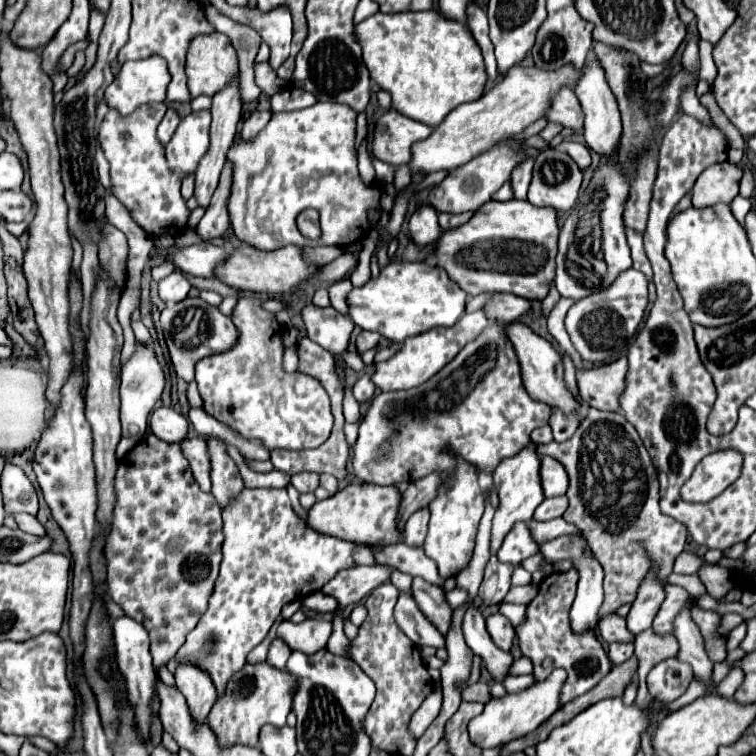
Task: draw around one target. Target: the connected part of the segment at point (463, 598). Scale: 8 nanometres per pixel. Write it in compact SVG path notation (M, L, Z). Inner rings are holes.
M455 587L451 591L445 591L443 589L443 593L445 593L445 601L451 605L451 609L457 609L457 607L469 603L469 597L467 597L467 591L465 589L459 589L459 587Z

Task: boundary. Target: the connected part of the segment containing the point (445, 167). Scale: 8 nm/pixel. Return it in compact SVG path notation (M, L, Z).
M521 65L511 67L507 75L493 85L491 91L487 91L477 101L461 103L445 117L445 121L439 127L433 129L433 133L427 139L417 141L411 147L411 161L407 163L411 175L451 171L467 163L471 157L479 155L481 151L489 149L499 139L523 133L525 127L529 127L533 121L537 121L547 113L553 95L563 85L575 85L579 77L581 71L573 69L571 65L565 65L557 71L541 71L537 67L521 67Z

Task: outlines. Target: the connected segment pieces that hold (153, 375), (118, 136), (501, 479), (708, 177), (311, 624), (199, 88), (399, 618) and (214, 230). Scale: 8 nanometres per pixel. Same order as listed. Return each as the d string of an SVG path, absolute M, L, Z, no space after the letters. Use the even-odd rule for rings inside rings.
M135 343L135 353L127 359L121 371L121 423L123 423L123 437L141 439L147 431L149 415L155 407L155 403L161 399L161 393L165 389L165 373L155 357L155 351L151 343Z
M165 103L139 105L127 117L117 113L117 109L109 109L99 127L99 143L111 167L111 191L129 211L131 219L151 237L177 235L185 229L191 213L181 195L181 177L175 177L167 167L165 147L157 139L157 127L165 109Z
M531 441L529 445L525 445L515 457L511 459L503 459L495 473L493 473L493 481L495 481L495 489L499 493L499 509L495 511L493 517L493 531L491 531L491 553L495 555L499 545L505 539L505 533L511 531L511 527L517 521L531 521L533 519L533 511L537 509L537 505L545 499L543 489L541 489L541 475L539 475L539 467L541 467L541 457L535 453L535 443Z
M723 161L711 165L695 181L691 189L691 205L703 209L715 203L731 203L739 193L739 179L741 171L733 163Z
M309 618L301 623L283 620L276 635L281 637L291 650L302 651L311 655L325 648L332 633L332 622Z
M215 31L199 35L191 41L187 51L187 77L191 97L213 97L235 77L237 53L227 35Z
M407 593L399 595L399 601L395 605L395 621L415 645L431 645L435 649L445 647L445 637L435 629L435 625L427 621L427 617L423 617L415 599Z
M225 161L223 173L219 177L219 185L211 197L211 205L207 207L203 219L197 225L197 233L205 239L217 239L223 237L229 229L229 213L227 213L227 197L231 195L231 181L233 181L233 165Z

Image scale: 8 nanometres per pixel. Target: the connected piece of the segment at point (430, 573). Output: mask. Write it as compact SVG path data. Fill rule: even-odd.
M405 543L397 545L387 545L381 553L375 555L379 563L391 565L403 573L409 573L411 577L423 577L425 581L437 581L443 585L445 581L439 577L439 571L435 567L435 561L431 561L423 549L419 547L409 547Z

